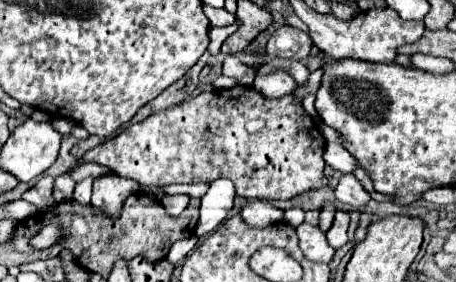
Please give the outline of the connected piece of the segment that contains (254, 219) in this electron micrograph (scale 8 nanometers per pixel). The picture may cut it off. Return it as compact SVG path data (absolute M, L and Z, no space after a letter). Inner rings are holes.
M254 200L240 210L244 222L252 228L268 228L284 220L284 210L276 208L266 200Z

